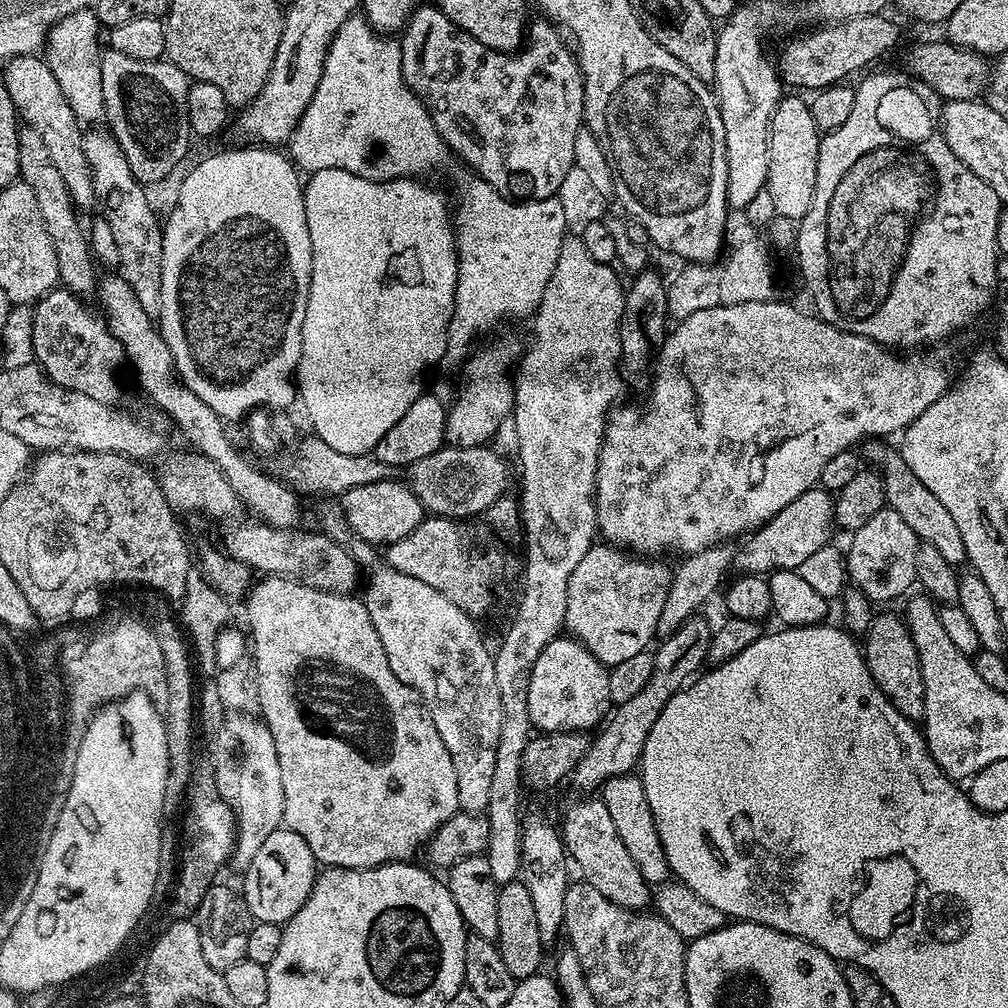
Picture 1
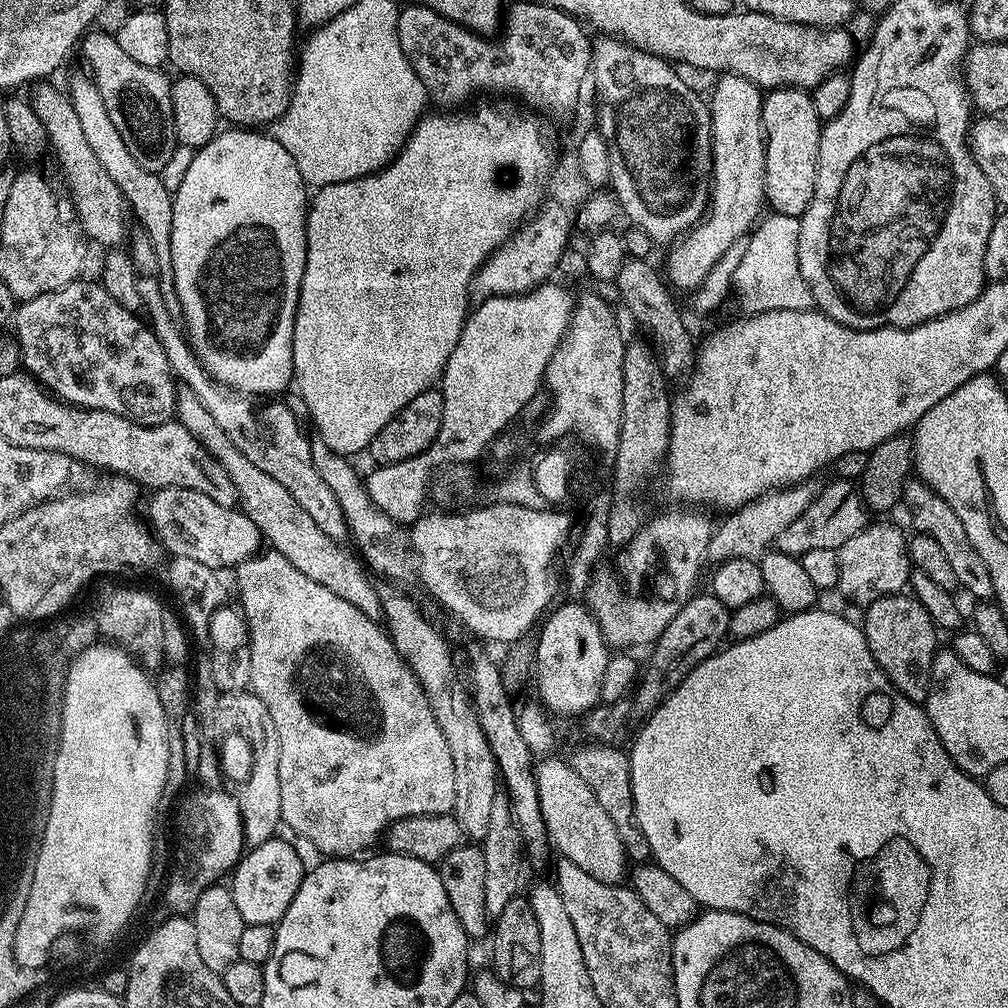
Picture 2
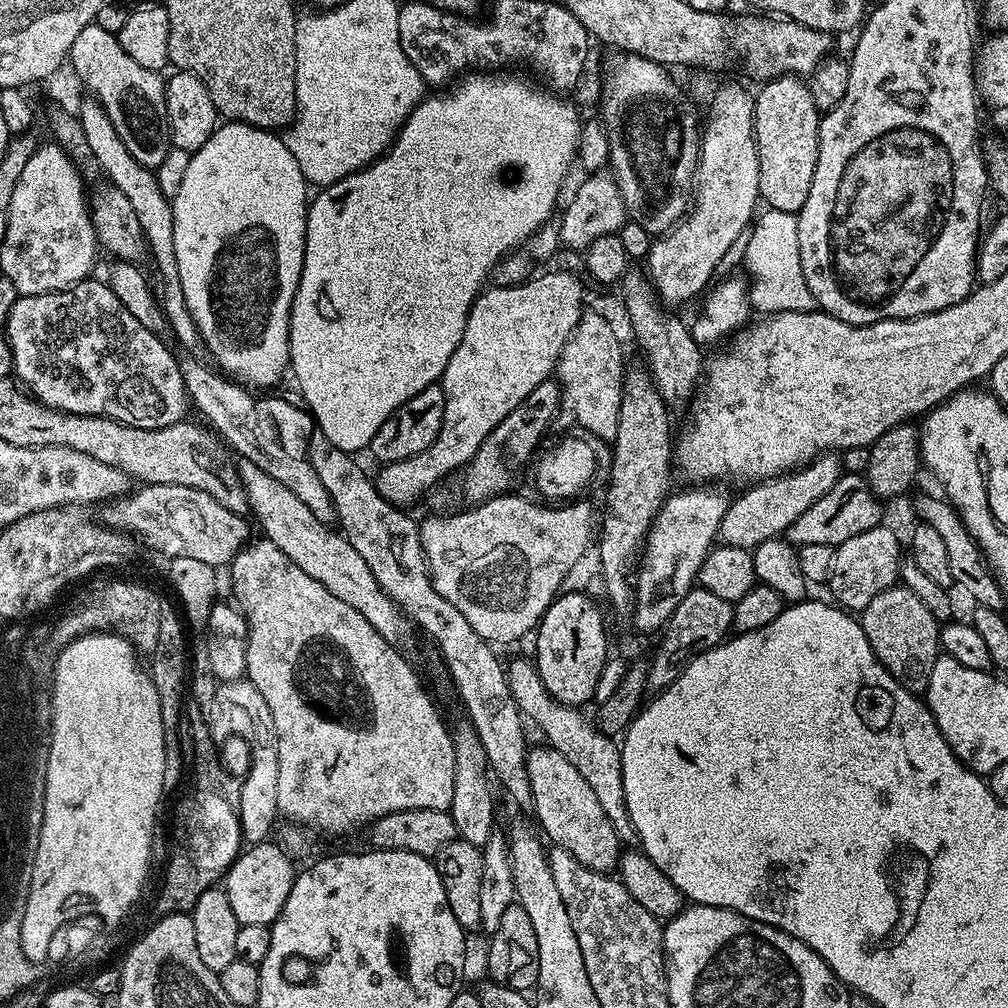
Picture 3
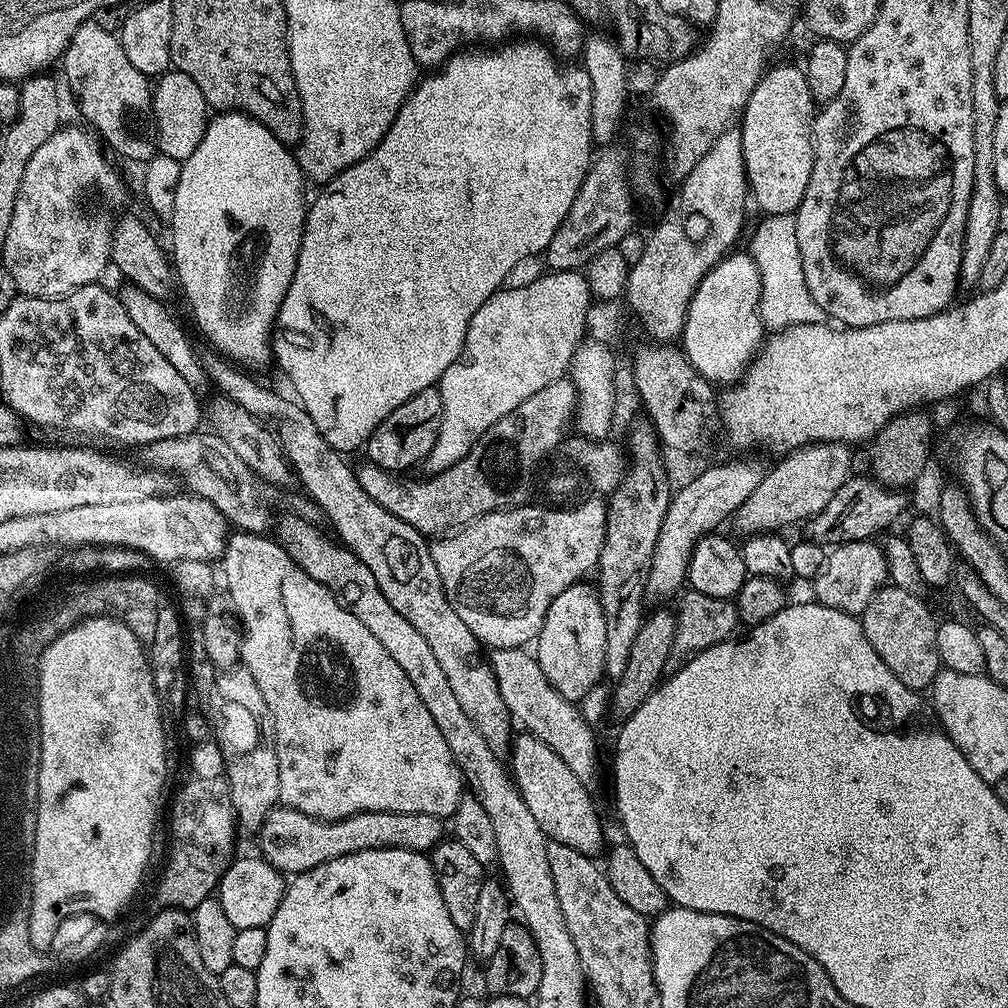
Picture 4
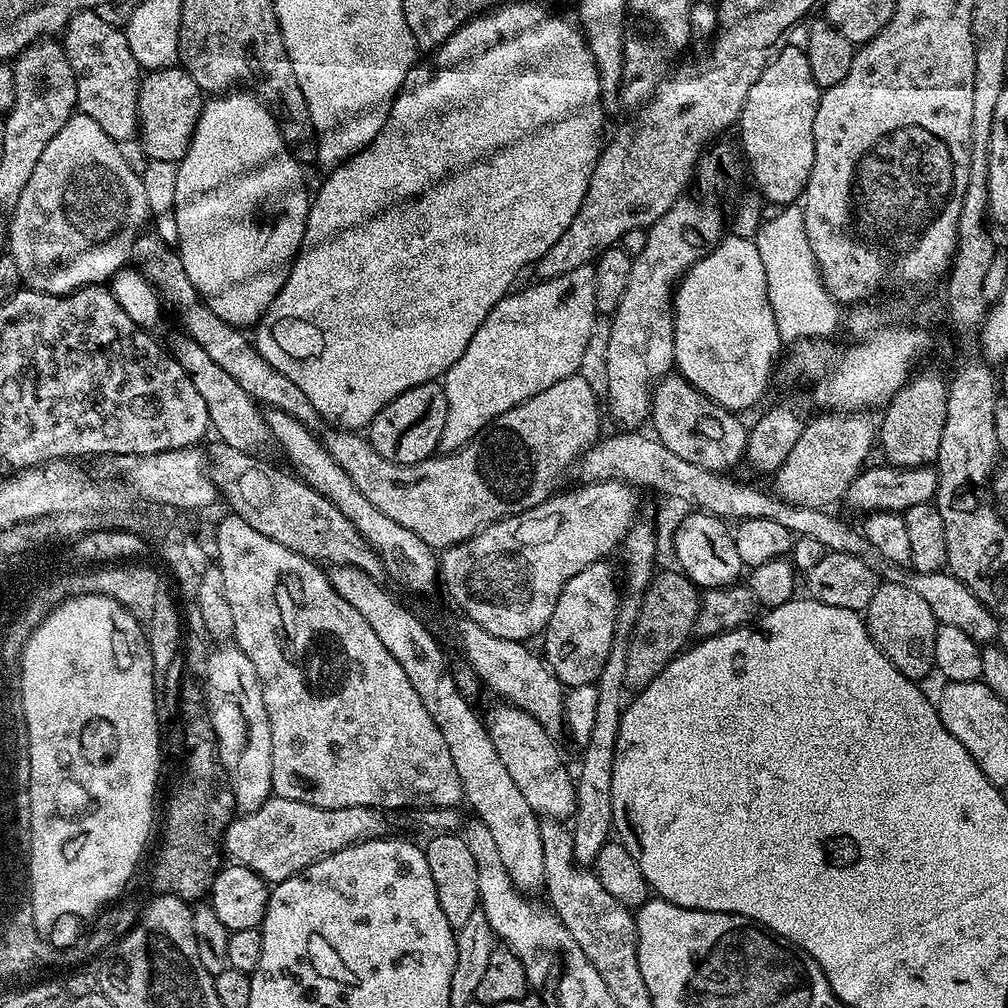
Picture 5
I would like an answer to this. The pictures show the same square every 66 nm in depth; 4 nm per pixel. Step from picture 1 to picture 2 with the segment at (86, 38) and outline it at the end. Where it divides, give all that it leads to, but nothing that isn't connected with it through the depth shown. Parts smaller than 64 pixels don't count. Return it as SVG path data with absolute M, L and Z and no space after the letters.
M87 75L84 76L76 76L72 80L70 99L74 106L74 114L78 114L82 130L86 133L86 142L90 146L90 150L94 150L98 162L102 162L102 170L106 170L106 174L110 174L110 178L123 192L127 205L131 211L133 208L137 218L144 226L143 233L150 238L160 267L159 280L162 299L168 308L175 309L177 307L176 291L172 285L172 255L170 254L173 193L163 185L161 177L157 173L147 172L145 168L138 166L138 162L134 162L130 150L126 150L126 142L122 142L114 122L110 122L110 114L106 114L106 106L102 102L102 94L98 94L96 81Z

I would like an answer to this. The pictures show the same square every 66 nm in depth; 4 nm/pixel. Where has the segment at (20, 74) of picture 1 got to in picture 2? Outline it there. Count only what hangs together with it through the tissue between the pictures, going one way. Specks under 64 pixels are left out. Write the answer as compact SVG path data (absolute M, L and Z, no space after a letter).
M36 82L31 85L30 103L42 126L46 126L50 152L51 155L56 155L56 160L60 163L60 172L72 195L72 208L80 219L80 228L90 239L98 240L103 246L119 245L119 240L124 236L125 196L110 178L110 174L102 170L102 162L98 162L94 150L90 150L78 114L74 114L71 99L48 83L52 82Z

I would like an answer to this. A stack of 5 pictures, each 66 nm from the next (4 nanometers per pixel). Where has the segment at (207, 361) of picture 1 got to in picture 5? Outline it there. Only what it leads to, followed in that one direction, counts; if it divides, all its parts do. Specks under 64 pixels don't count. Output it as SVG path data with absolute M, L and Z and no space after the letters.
M232 90L227 94L217 95L209 99L200 110L198 126L192 135L190 146L186 154L177 164L177 186L174 189L174 208L177 216L178 238L177 245L182 266L186 266L186 274L190 282L194 282L194 290L206 301L208 309L211 310L222 322L232 325L241 330L255 325L263 316L264 311L274 302L278 290L286 282L286 278L292 269L292 263L296 261L296 255L300 252L300 243L306 230L308 221L308 209L310 207L310 188L304 185L304 172L299 160L292 155L288 143L282 138L280 126L272 111L268 109L259 96L248 90Z

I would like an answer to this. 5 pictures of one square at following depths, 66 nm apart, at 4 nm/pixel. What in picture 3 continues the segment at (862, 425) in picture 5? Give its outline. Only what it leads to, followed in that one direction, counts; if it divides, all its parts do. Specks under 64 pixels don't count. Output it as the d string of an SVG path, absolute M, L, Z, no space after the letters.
M821 454L809 460L807 464L782 476L773 476L771 480L755 483L749 492L741 494L728 505L726 514L720 523L719 539L730 548L753 549L766 540L775 540L787 533L791 526L834 482L842 475L842 460L836 454Z

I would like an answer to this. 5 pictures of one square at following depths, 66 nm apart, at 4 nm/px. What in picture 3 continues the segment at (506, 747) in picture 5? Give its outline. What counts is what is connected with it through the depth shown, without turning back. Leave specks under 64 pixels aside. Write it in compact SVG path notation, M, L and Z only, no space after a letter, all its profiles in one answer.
M550 746L536 748L527 753L524 768L530 778L532 791L531 811L536 811L536 820L540 823L539 831L549 836L555 847L570 850L578 862L587 868L605 874L617 867L617 860L622 853L622 841L616 835L610 818L606 818L606 810L602 810L594 790L590 790L590 782L566 762L566 758Z

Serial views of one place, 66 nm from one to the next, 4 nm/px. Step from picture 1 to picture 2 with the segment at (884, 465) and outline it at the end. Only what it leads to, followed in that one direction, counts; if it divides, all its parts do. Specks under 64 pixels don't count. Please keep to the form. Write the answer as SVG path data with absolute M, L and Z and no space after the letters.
M909 478L904 481L902 487L902 504L908 507L908 512L912 515L912 524L915 531L922 536L934 538L938 546L946 553L946 559L950 561L956 575L956 583L962 589L965 588L976 598L988 598L992 596L992 579L986 570L986 564L982 558L978 558L978 550L966 538L966 530L962 527L962 521L958 519L958 514L954 514L951 506L932 489L932 487L919 478Z

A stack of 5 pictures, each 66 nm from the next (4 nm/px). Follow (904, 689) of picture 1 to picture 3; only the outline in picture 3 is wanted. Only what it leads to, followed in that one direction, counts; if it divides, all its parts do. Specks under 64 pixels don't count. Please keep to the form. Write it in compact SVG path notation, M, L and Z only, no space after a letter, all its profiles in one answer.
M903 586L887 588L882 590L882 594L874 594L874 598L870 598L858 619L874 654L882 666L886 666L888 673L906 690L927 693L934 662L942 654L942 624L934 618L934 614L930 614L930 610L926 610L922 598Z

